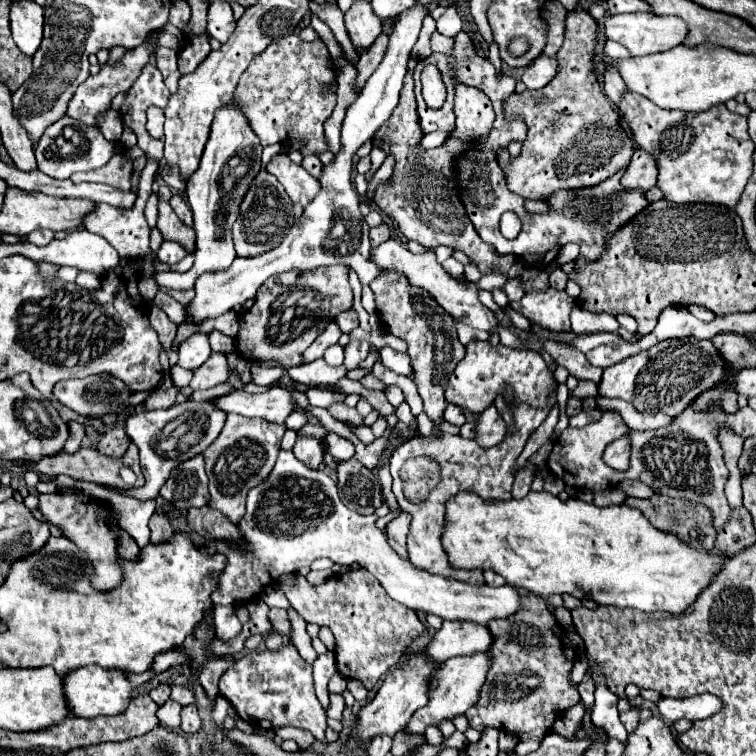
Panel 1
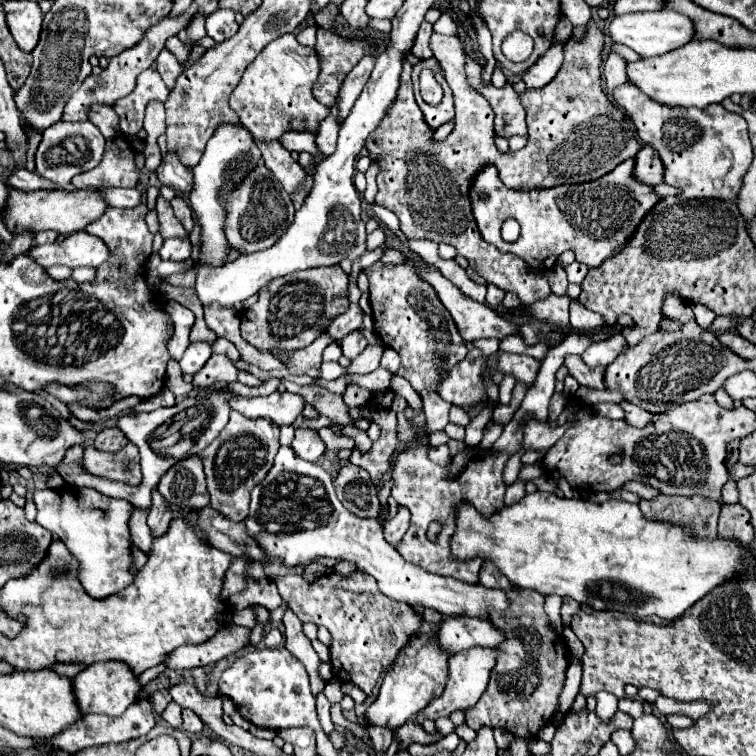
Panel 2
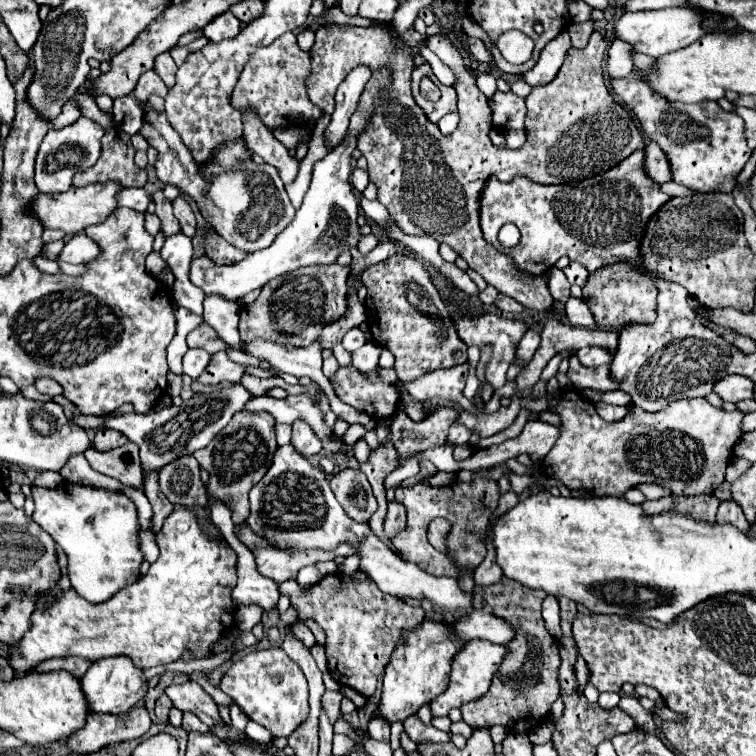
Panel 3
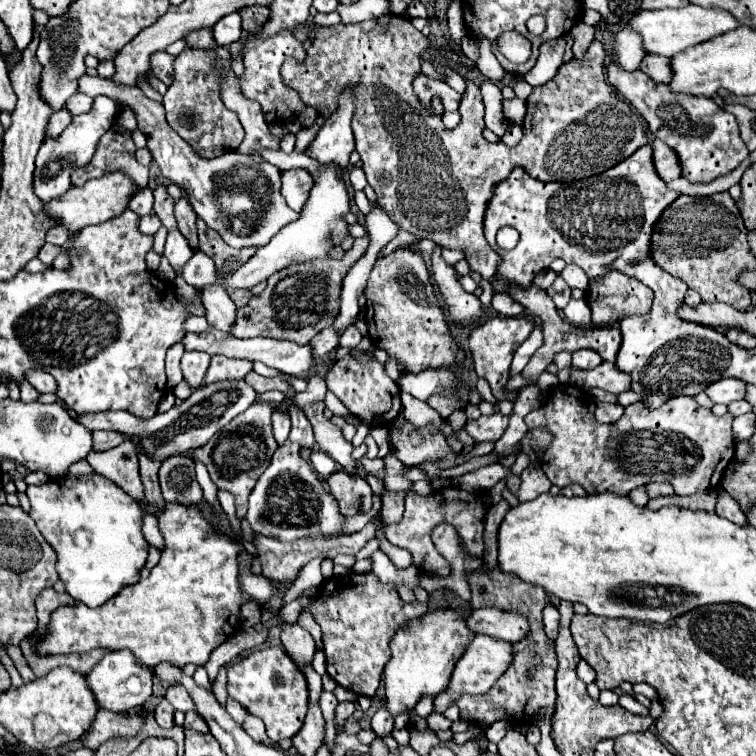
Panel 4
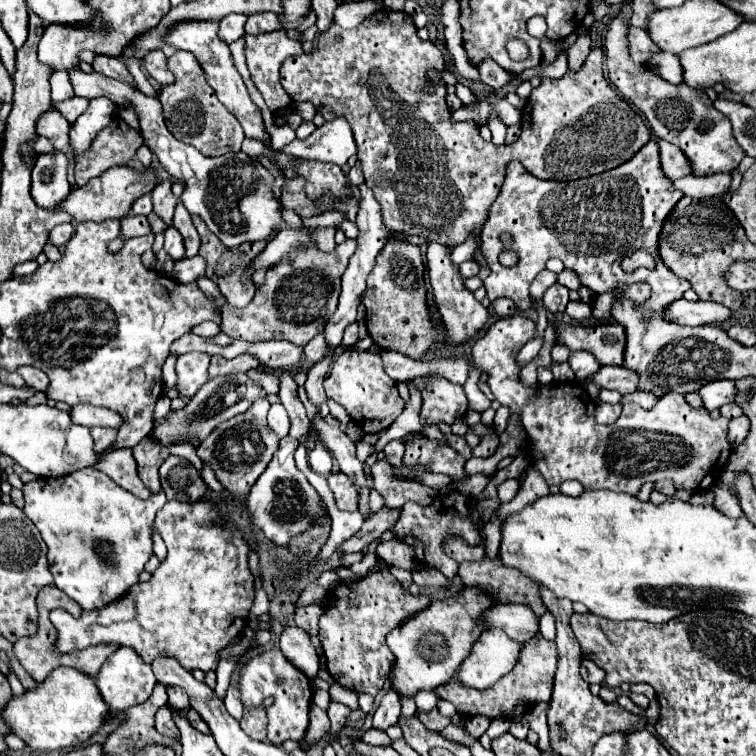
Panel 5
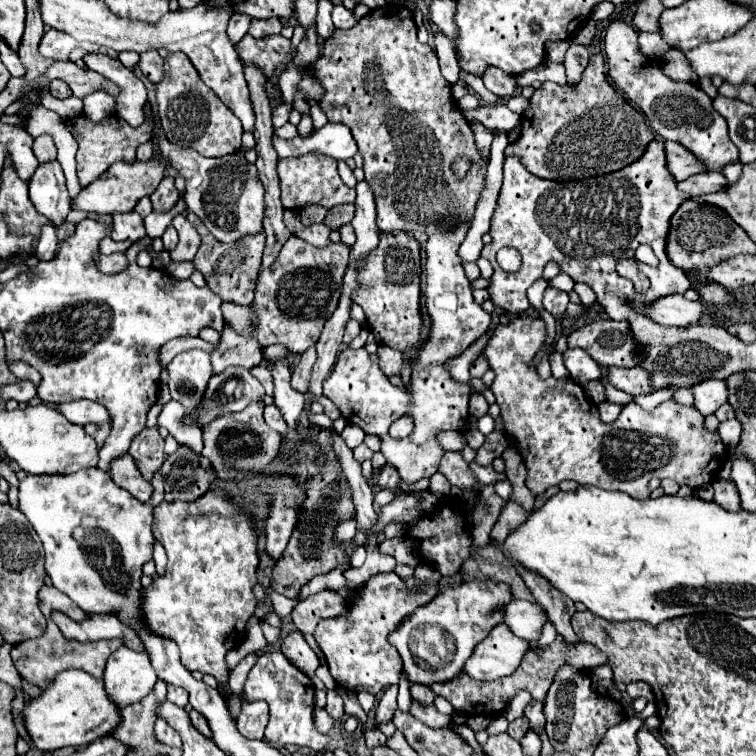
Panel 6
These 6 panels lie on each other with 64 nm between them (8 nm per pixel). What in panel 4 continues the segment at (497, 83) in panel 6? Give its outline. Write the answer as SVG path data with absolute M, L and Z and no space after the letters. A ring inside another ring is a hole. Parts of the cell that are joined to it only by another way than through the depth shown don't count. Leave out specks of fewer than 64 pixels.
M480 40L480 58L476 60L476 68L484 74L486 80L490 82L500 82L506 74L504 68L498 64L496 56L490 50L490 44L486 40Z

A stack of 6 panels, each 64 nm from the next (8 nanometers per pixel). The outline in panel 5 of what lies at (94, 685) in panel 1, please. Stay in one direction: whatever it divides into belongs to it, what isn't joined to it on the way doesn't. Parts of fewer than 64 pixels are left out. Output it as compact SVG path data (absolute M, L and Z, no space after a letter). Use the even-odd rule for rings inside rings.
M120 646L112 656L108 656L108 660L104 662L104 666L100 668L100 672L94 680L96 680L96 686L98 686L104 702L114 712L120 712L120 710L146 702L156 684L152 668L144 660L140 660L140 656L136 656L136 652L132 652L132 648L124 648L124 646Z

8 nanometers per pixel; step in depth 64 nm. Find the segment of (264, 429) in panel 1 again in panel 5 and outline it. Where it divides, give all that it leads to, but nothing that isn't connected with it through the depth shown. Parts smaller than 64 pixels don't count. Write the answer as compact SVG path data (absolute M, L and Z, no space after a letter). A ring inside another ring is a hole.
M266 398L256 400L252 408L248 408L248 412L234 416L232 420L226 420L224 424L218 424L214 432L198 448L198 456L212 466L218 482L234 496L240 496L240 498L248 496L252 484L266 470L274 452L278 450L280 438L272 432L272 428L266 422L268 408L270 408L270 402Z

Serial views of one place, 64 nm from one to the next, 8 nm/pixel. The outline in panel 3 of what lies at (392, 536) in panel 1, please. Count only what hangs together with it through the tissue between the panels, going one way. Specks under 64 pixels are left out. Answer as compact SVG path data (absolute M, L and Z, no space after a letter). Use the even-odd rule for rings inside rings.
M396 500L388 502L388 512L386 512L386 518L384 521L384 532L386 532L386 536L388 536L388 538L392 538L392 536L399 534L404 530L405 526L405 507L400 504L400 502L396 502ZM388 520L390 520L390 522L388 522Z

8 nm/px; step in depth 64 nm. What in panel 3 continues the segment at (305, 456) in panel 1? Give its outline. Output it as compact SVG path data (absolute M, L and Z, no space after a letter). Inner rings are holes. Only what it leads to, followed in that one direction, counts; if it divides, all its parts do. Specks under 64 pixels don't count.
M296 420L292 424L292 446L306 458L322 452L322 444L318 436L312 432L312 428L304 420Z

